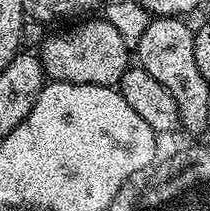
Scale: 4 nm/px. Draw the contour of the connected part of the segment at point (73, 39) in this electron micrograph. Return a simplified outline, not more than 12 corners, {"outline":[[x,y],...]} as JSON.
{"outline":[[108,20],[40,45],[49,80],[114,87],[132,49]]}

